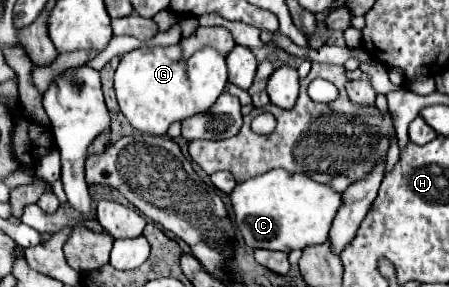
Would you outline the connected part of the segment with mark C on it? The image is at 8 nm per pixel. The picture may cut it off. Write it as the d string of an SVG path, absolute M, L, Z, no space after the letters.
M275 168L237 184L231 192L231 202L237 228L247 246L291 252L327 240L331 222L341 206L341 194L305 174L291 174L283 168Z

